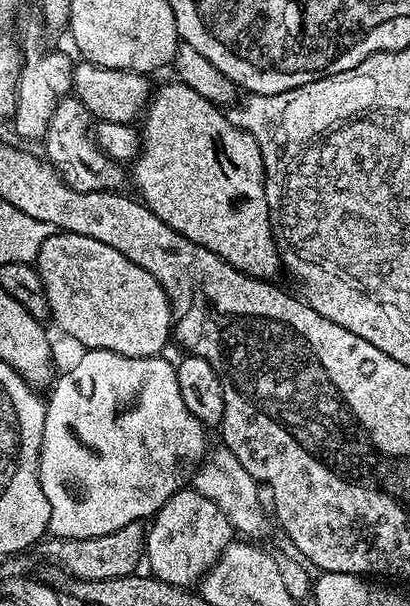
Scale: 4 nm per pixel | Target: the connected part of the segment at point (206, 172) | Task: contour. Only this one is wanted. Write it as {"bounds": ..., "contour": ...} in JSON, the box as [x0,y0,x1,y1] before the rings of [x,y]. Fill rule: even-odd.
{"bounds":[132,79,280,278],"contour":[[[171,79],[159,89],[157,86],[144,110],[144,120],[140,125],[140,148],[132,168],[134,185],[139,193],[137,196],[142,204],[168,223],[172,231],[192,239],[192,243],[212,251],[249,277],[277,278],[277,273],[280,273],[278,242],[270,227],[266,172],[258,141],[248,131],[233,125],[214,102],[204,99],[204,95],[196,95],[192,87],[177,79]]]}

